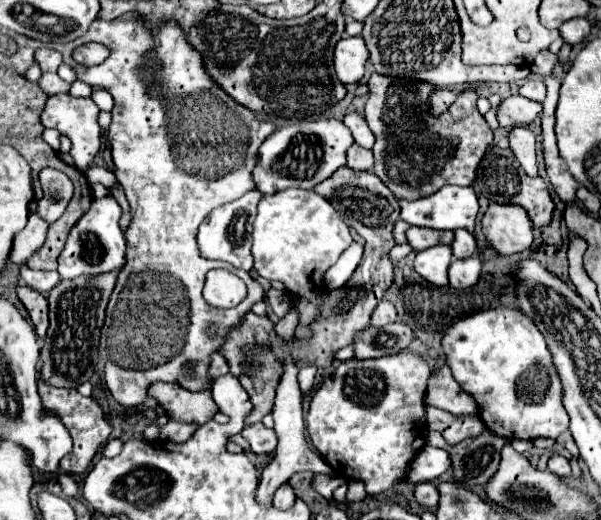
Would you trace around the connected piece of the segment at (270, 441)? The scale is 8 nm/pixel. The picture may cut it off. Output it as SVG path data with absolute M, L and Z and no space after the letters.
M254 424L242 430L242 436L250 442L252 452L256 454L272 454L278 444L278 436L274 430L266 428L264 424Z

